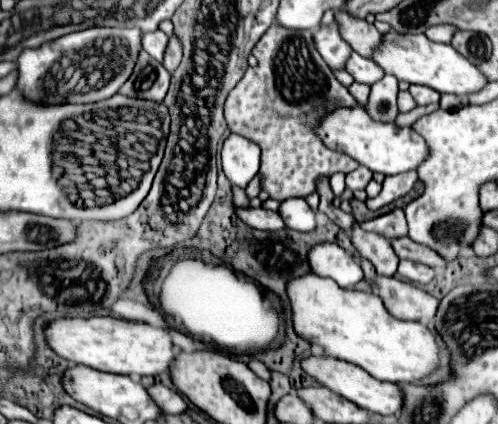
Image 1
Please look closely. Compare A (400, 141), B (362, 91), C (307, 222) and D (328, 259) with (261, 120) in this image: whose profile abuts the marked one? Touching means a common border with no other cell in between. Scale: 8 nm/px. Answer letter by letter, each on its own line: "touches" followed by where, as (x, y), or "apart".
A: touches (322, 140)
B: touches (352, 96)
C: touches (292, 196)
D: apart

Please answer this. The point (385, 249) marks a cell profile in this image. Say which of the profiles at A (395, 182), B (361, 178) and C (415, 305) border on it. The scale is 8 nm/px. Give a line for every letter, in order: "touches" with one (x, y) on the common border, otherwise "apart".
A: apart
B: apart
C: touches (375, 268)

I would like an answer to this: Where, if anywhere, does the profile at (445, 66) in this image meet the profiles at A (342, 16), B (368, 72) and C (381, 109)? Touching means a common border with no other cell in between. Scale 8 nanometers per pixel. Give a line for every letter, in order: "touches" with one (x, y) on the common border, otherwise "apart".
A: touches (376, 46)
B: touches (378, 65)
C: touches (393, 76)

